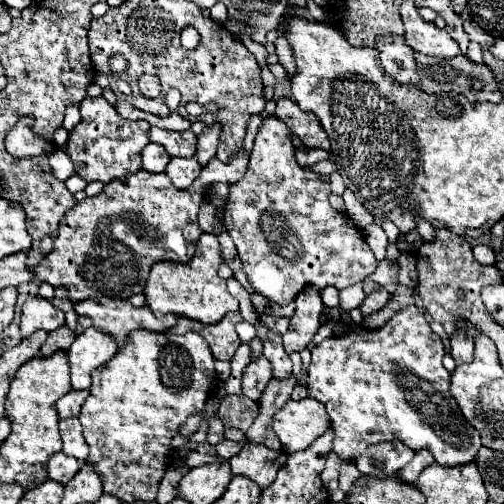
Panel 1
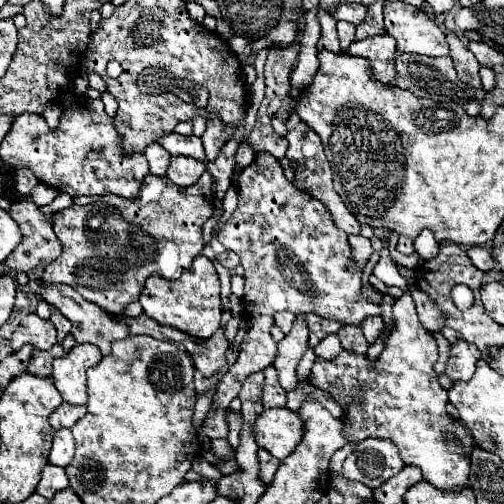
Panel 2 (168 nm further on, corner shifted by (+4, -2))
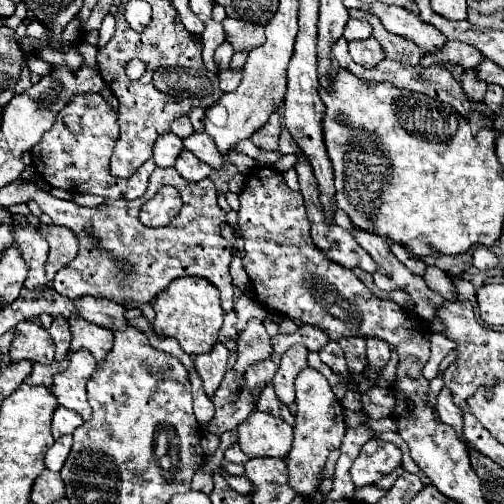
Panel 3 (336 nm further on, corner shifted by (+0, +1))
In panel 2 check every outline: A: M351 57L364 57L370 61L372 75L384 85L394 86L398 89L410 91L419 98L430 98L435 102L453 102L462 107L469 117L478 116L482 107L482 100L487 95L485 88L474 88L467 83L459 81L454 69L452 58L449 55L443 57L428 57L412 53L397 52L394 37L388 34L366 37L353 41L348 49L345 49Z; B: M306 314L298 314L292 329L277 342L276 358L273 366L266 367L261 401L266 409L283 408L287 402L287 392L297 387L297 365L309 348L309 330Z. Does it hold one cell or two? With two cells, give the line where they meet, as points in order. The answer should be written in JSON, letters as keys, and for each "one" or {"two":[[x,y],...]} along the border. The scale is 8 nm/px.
{"A":{"two":[[396,51],[393,57],[395,77],[390,83],[391,85]]},"B":{"two":[[273,365],[277,373],[278,383],[286,392]]}}

